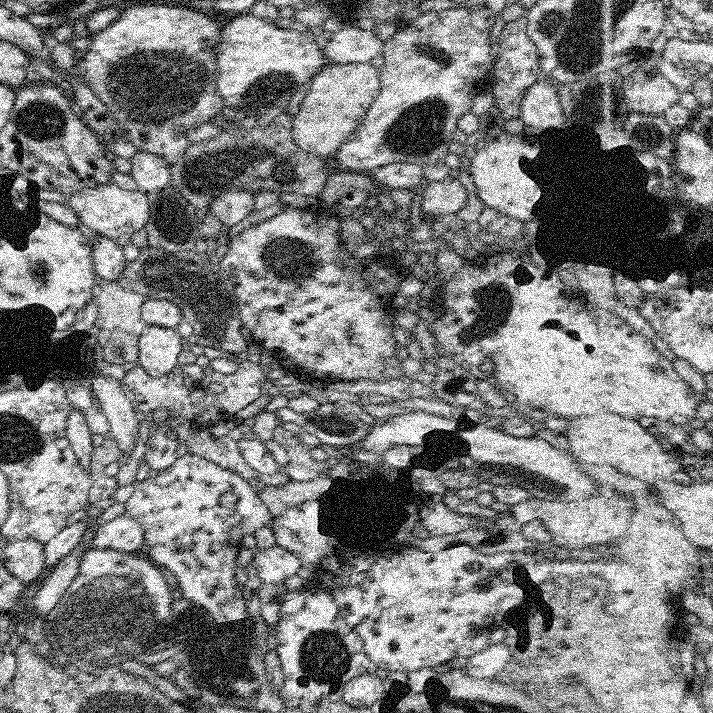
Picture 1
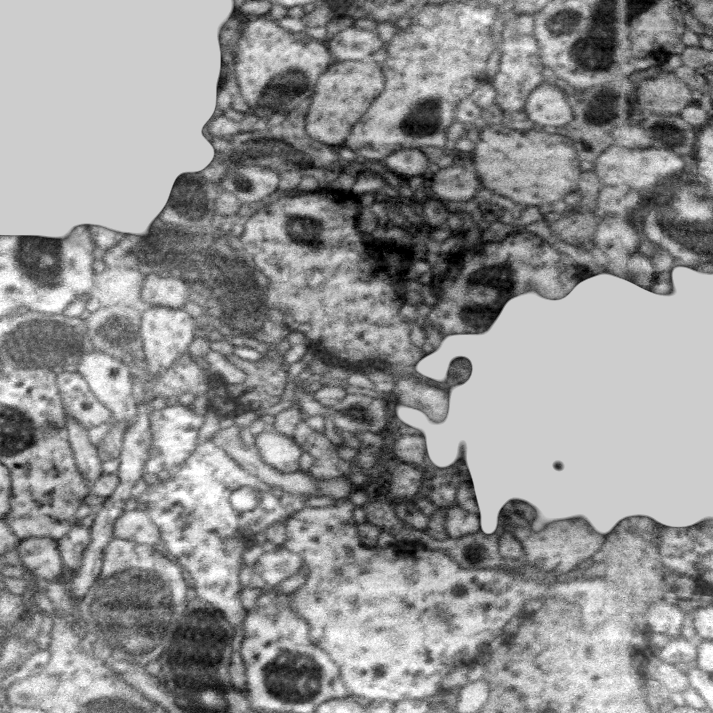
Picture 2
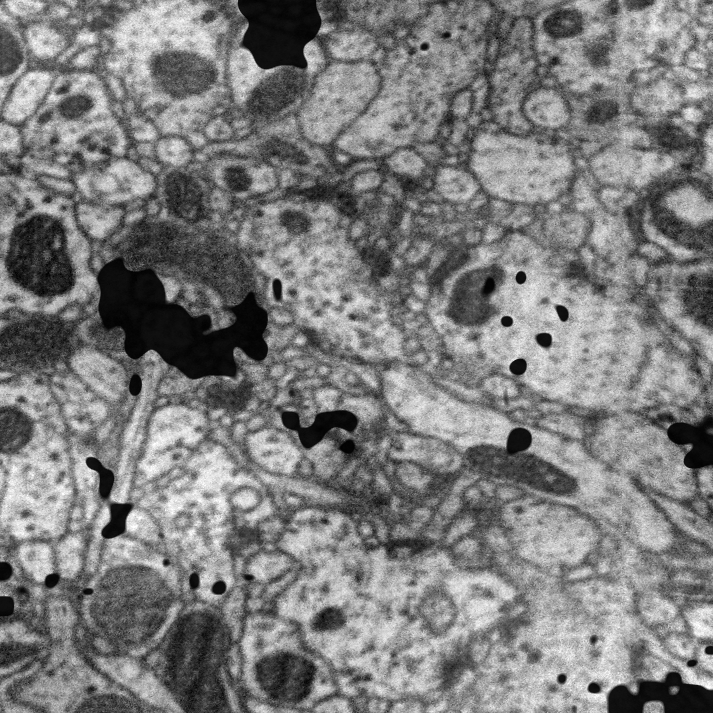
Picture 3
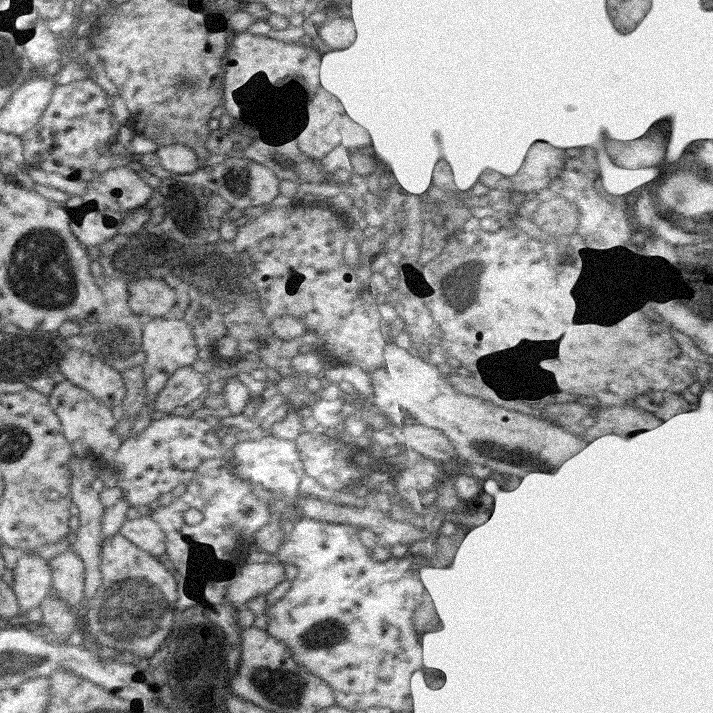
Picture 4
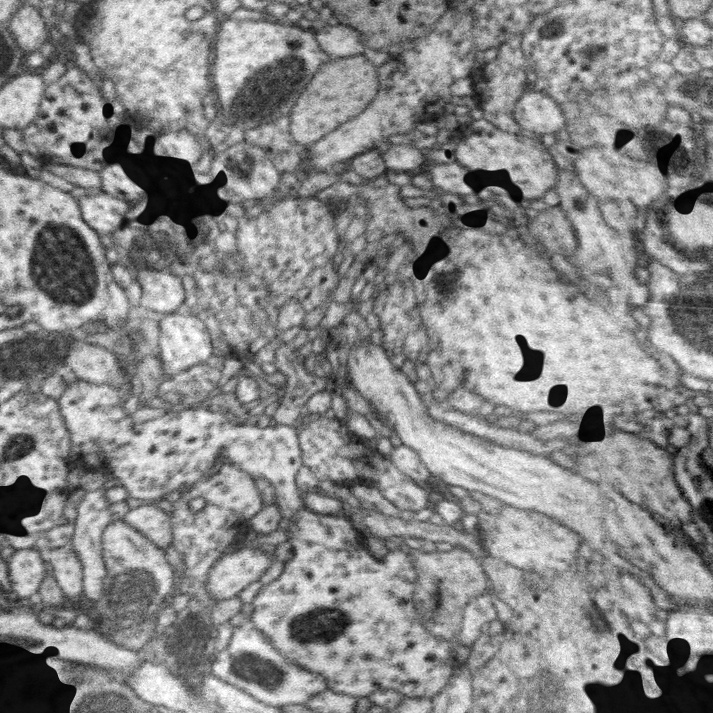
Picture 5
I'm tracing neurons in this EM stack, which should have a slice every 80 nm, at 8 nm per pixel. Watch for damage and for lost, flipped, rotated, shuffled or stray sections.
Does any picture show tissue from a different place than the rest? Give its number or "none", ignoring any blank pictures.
none

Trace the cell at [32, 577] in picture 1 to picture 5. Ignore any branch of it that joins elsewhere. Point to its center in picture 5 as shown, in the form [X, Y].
[26, 568]

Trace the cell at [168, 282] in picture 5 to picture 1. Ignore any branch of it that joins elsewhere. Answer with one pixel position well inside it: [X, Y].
[161, 313]

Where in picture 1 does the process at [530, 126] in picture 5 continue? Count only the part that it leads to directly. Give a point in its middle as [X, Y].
[542, 105]

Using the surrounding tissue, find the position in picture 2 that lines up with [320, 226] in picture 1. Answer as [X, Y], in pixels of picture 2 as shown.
[344, 208]

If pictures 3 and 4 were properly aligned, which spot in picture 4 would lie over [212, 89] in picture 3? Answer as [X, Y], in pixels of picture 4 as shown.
[215, 101]

